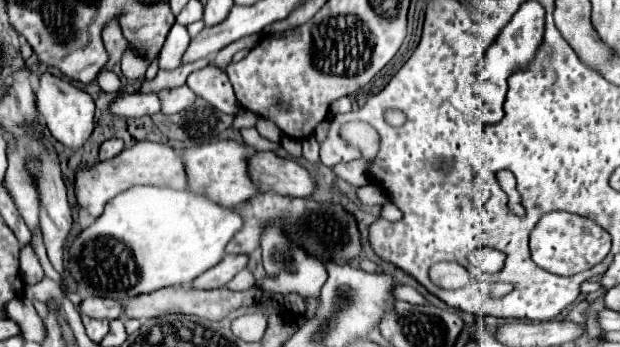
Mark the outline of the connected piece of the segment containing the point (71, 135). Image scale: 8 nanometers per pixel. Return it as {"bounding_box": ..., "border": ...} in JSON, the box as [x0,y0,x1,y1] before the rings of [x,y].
{"bounding_box":[35,74,95,150],"border":[[[43,74],[35,98],[37,98],[37,110],[43,122],[47,122],[51,136],[71,150],[81,150],[85,142],[91,138],[95,128],[95,104],[91,96],[53,74]]]}

